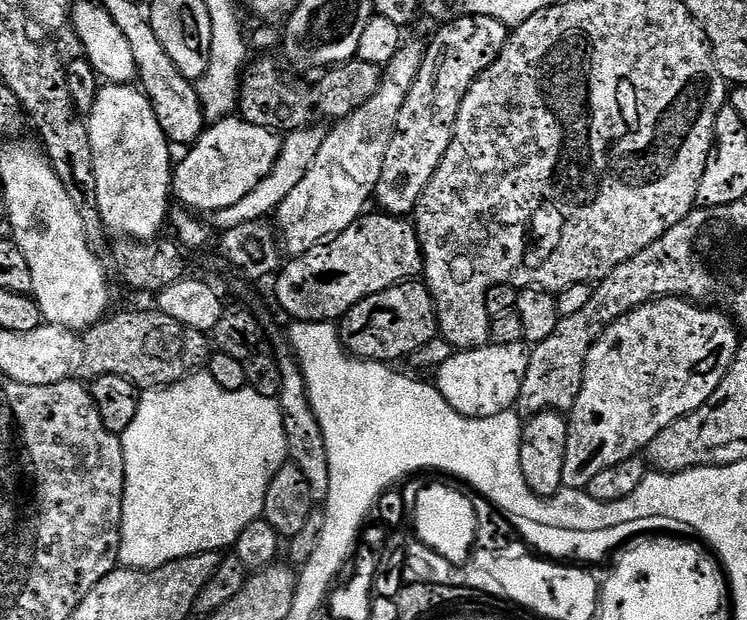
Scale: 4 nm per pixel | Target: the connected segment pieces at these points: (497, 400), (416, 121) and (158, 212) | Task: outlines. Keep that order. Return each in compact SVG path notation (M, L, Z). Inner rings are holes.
M523 343L493 344L482 348L456 350L439 361L434 383L439 396L458 414L470 418L490 418L509 411L522 390L528 369L529 349ZM525 348L525 349L524 349ZM449 359L449 360L448 360ZM440 368L440 369L439 369Z
M460 14L457 20L442 25L432 41L427 41L422 70L418 70L418 78L414 82L414 86L410 86L410 94L406 94L406 102L398 114L396 129L392 135L390 146L386 150L386 162L382 162L382 178L376 187L374 200L375 203L378 202L384 207L381 209L385 213L401 218L415 213L420 195L426 190L430 178L434 178L434 174L450 146L462 98L466 98L473 82L496 61L498 54L504 49L504 43L508 41L509 35L509 25L498 22L494 18Z
M108 82L103 86L105 88L92 100L92 113L86 116L90 150L94 154L96 206L109 229L114 228L120 232L118 234L130 238L152 240L161 235L160 227L166 224L170 216L168 196L170 200L174 171L174 159L168 153L170 142L164 137L162 126L158 126L158 118L148 97L135 83Z

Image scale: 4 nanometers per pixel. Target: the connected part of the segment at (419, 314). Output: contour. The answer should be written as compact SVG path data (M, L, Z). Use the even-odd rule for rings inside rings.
M409 278L393 288L370 294L339 321L340 343L351 355L361 360L396 362L411 352L419 353L438 336L436 309L427 284Z

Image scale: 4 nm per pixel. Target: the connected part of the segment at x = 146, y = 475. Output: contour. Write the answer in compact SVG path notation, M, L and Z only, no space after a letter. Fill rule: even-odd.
M192 370L183 380L168 385L167 388L154 388L145 391L140 397L138 414L134 422L120 436L120 445L124 447L124 497L122 498L122 522L120 523L120 564L125 568L161 568L178 558L190 558L203 552L223 553L224 548L231 549L238 542L238 534L255 520L264 515L266 490L278 474L278 470L289 459L284 416L280 413L279 399L258 394L252 388L242 390L222 390L218 382L206 370Z

